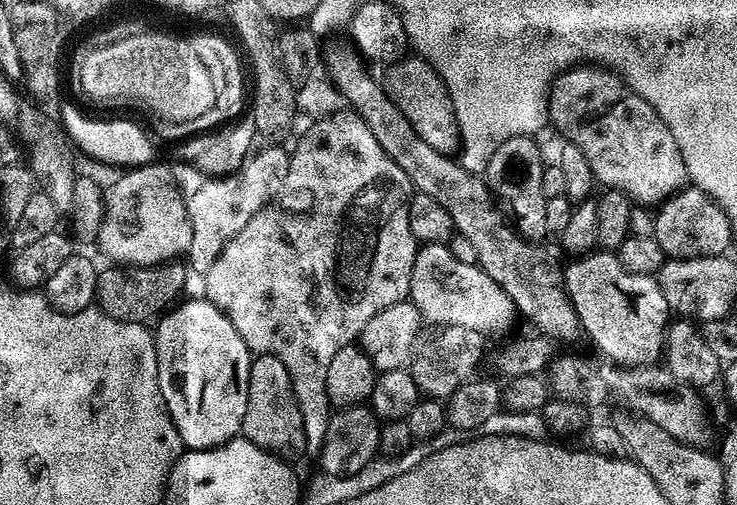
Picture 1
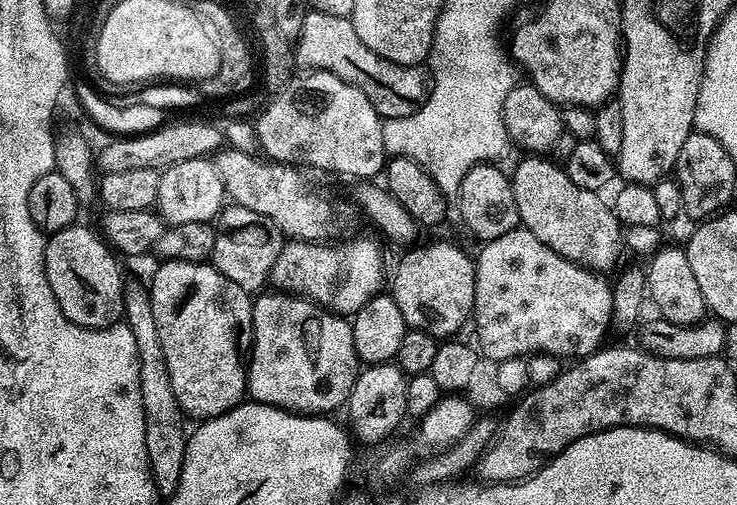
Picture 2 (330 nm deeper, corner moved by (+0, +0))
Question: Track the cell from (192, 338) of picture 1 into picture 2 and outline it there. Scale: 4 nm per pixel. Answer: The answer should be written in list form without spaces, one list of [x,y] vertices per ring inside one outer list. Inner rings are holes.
[[[164,260],[156,268],[152,276],[152,309],[154,310],[154,322],[158,326],[158,342],[162,346],[162,354],[166,358],[166,370],[170,370],[170,386],[174,390],[174,398],[178,398],[178,406],[184,412],[185,417],[193,421],[203,422],[214,418],[218,414],[226,414],[231,408],[241,403],[246,396],[246,364],[240,361],[240,352],[247,353],[252,347],[252,301],[253,297],[242,286],[230,282],[230,278],[223,276],[211,263],[195,264],[189,260]]]

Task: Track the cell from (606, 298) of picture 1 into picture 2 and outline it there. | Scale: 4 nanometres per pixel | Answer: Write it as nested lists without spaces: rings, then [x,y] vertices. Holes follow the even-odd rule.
[[[528,154],[516,164],[516,169],[511,169],[510,179],[514,190],[514,202],[518,202],[520,223],[539,242],[545,243],[550,250],[554,250],[562,258],[574,264],[583,265],[592,269],[597,274],[607,273],[607,268],[617,267],[616,259],[622,253],[621,231],[622,225],[612,213],[607,203],[600,201],[600,192],[582,190],[575,182],[570,182],[567,172],[557,161],[544,154]]]

